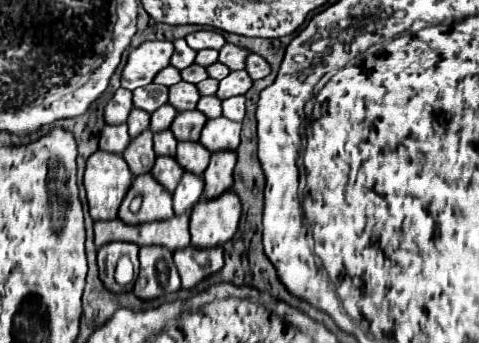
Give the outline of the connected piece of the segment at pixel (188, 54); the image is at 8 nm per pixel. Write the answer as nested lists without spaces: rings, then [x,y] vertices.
[[[177,39],[175,41],[175,53],[171,57],[171,65],[181,71],[181,69],[193,65],[193,61],[195,61],[195,51],[183,39]]]

